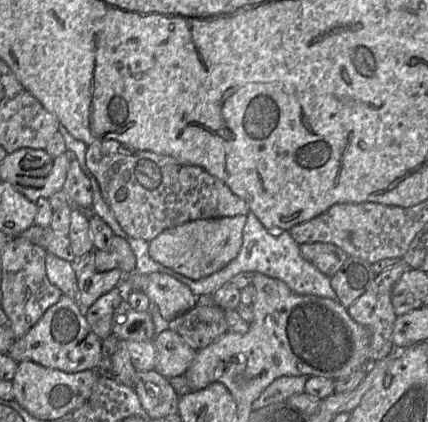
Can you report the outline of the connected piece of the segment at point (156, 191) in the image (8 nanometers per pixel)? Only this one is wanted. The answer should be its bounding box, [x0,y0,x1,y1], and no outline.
[85,141,248,240]

